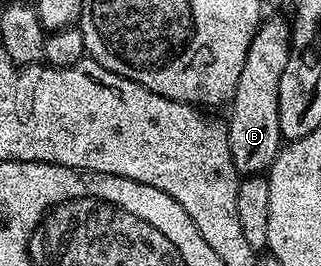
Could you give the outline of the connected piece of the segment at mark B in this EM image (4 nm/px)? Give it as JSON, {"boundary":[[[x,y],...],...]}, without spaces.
{"boundary":[[[278,16],[263,19],[259,24],[252,46],[248,46],[248,58],[244,58],[244,70],[240,70],[240,82],[236,82],[236,94],[228,105],[232,162],[243,177],[269,173],[284,147],[278,107],[280,78],[290,53],[290,25],[289,19],[281,20]]]}

